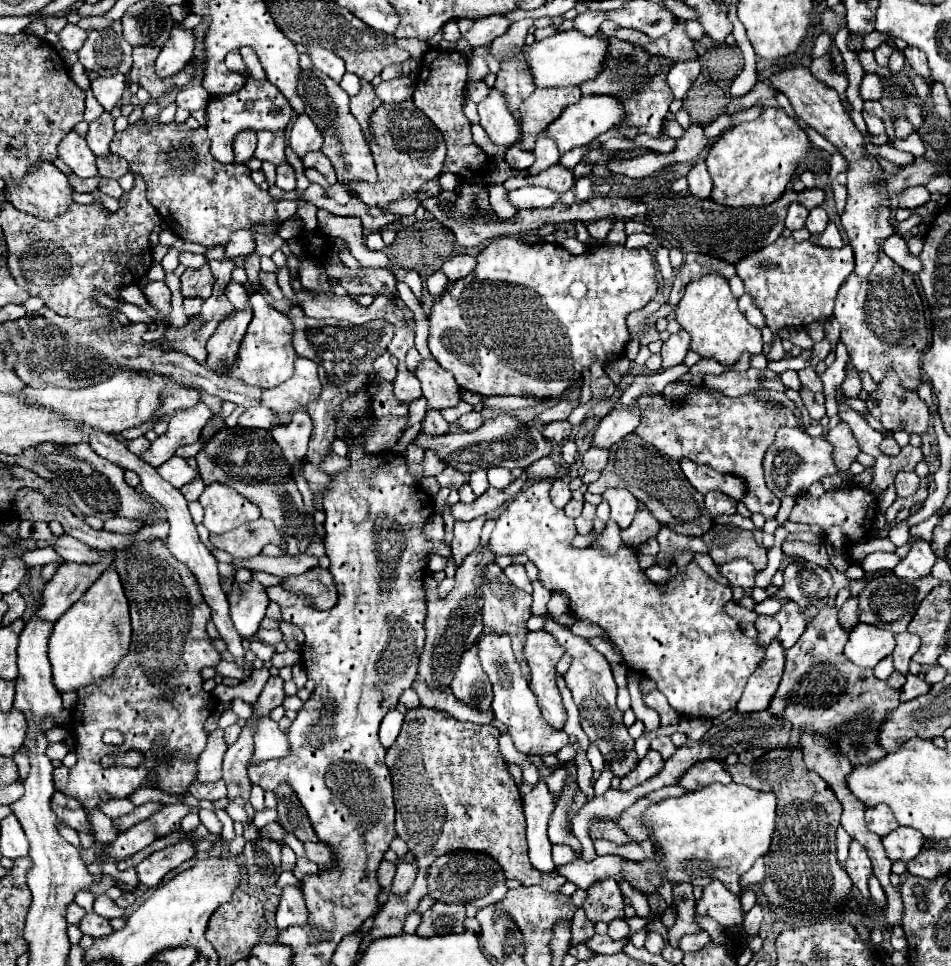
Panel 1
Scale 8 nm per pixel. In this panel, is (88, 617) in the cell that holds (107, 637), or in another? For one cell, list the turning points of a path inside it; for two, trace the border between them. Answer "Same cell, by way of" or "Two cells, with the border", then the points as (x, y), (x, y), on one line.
Same cell, by way of (96, 631)

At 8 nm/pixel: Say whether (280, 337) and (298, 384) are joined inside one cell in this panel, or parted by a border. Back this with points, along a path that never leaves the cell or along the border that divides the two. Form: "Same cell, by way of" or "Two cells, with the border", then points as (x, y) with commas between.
Two cells, with the border (263, 389), (275, 388), (276, 386), (283, 384), (286, 380), (288, 380), (288, 378), (291, 378), (295, 370), (295, 359), (297, 358), (297, 356)

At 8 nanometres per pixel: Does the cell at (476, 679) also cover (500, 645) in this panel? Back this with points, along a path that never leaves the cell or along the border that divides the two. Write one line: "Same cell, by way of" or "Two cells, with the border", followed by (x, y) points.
Two cells, with the border (476, 644), (477, 655), (479, 656), (480, 664), (482, 665), (484, 672), (488, 675), (493, 690), (491, 710)

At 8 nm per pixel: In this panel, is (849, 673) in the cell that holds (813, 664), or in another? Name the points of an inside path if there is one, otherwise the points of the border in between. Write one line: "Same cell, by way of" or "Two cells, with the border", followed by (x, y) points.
Same cell, by way of (831, 669)

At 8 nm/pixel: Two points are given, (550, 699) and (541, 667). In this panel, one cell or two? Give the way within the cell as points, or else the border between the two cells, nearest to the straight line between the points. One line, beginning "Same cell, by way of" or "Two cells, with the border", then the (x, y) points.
Same cell, by way of (546, 683)

